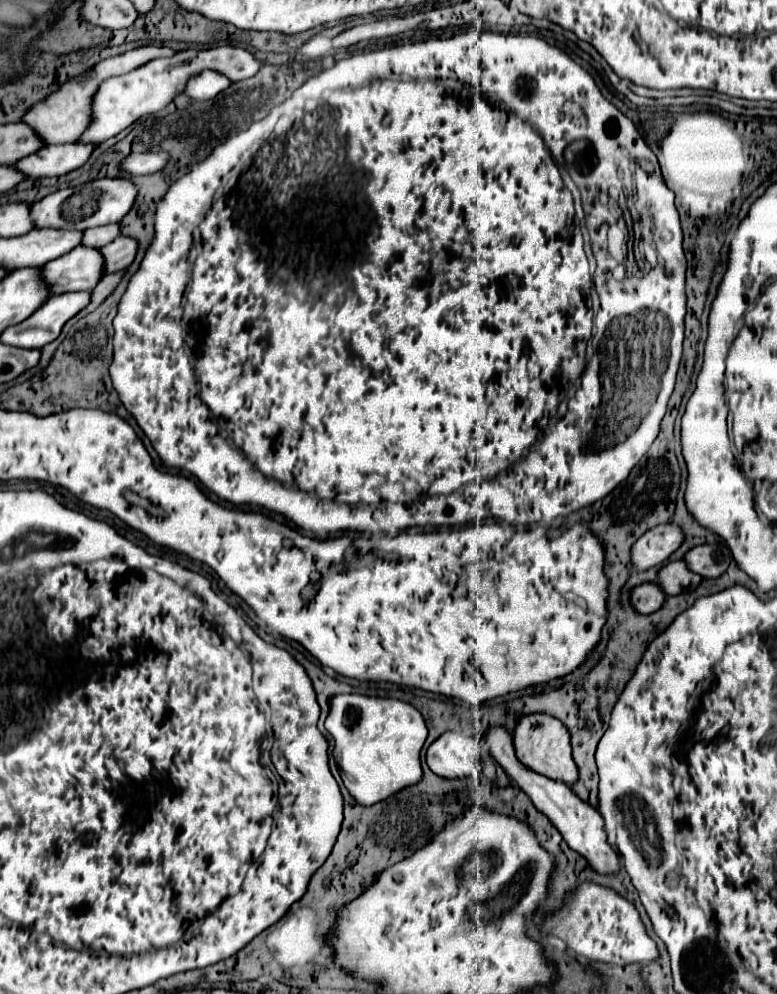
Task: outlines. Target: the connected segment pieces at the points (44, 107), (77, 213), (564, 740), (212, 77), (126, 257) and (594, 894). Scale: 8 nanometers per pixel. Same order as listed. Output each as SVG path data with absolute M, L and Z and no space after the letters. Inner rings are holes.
M145 45L145 47L139 47L139 49L133 49L133 51L127 51L123 55L117 55L117 57L109 57L101 63L97 63L91 71L87 71L85 75L79 75L71 81L67 81L57 93L49 95L45 101L37 103L27 115L25 115L25 123L29 123L37 135L41 135L41 139L45 139L47 145L55 145L55 143L71 143L71 141L77 141L87 129L89 129L89 123L93 123L93 95L97 93L97 87L101 87L101 83L105 79L111 79L111 77L117 77L117 75L125 75L153 59L159 59L159 57L173 57L175 55L175 49L169 49L169 47L155 47L155 45Z
M105 177L105 179L95 179L85 185L73 187L73 189L59 189L41 201L33 203L31 213L35 217L35 227L57 227L57 229L91 229L97 225L107 225L107 223L119 223L129 209L133 207L137 197L137 185L131 179L125 177Z
M541 713L521 717L515 727L515 733L513 733L513 745L517 751L517 759L525 767L529 767L549 779L561 781L565 785L577 783L577 765L573 763L573 757L571 757L569 731L563 727L563 723L559 719L555 719L551 715L541 715Z
M203 71L201 75L189 79L187 85L189 87L185 87L185 95L189 95L193 101L207 101L227 89L231 81L217 71Z
M119 235L113 243L105 245L101 253L105 257L105 271L115 273L119 269L129 267L135 261L137 239L127 239L125 235Z
M595 883L579 885L579 889L567 899L567 905L543 923L543 931L561 937L571 951L589 961L623 967L629 963L645 965L659 957L655 941L645 933L635 905L619 897L615 891Z

